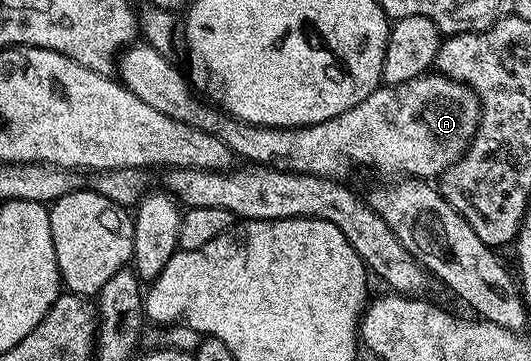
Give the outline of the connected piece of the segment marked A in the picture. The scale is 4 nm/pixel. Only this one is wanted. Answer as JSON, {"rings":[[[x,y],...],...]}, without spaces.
{"rings":[[[134,43],[121,50],[115,62],[115,73],[121,84],[129,88],[131,95],[139,95],[143,103],[155,107],[155,111],[163,111],[163,115],[179,123],[187,123],[199,131],[215,135],[227,143],[230,151],[240,160],[242,157],[242,162],[274,165],[287,173],[310,173],[316,177],[345,179],[349,173],[348,165],[366,165],[377,173],[386,173],[389,179],[437,179],[466,153],[481,125],[481,100],[477,98],[477,92],[470,85],[436,71],[425,73],[407,83],[382,84],[371,95],[367,95],[363,103],[355,103],[351,111],[343,111],[343,115],[318,125],[303,125],[299,129],[267,129],[262,125],[247,125],[244,121],[236,121],[220,108],[212,104],[204,105],[199,98],[193,97],[188,85],[169,60],[166,54],[155,51],[155,47]]]}

